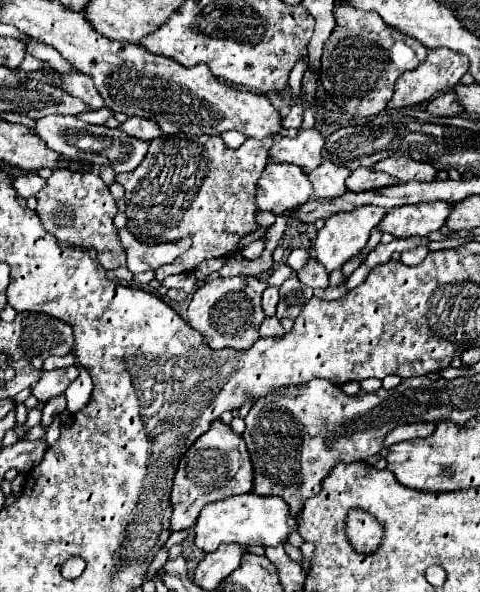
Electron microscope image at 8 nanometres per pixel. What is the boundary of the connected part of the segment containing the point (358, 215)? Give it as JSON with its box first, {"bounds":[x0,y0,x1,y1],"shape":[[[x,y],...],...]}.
{"bounds":[313,206,387,274],"shape":[[[365,206],[365,208],[357,208],[357,210],[351,210],[351,212],[337,212],[333,214],[331,218],[325,220],[325,226],[317,232],[317,240],[315,240],[315,246],[313,246],[313,254],[315,258],[325,266],[325,270],[331,274],[333,270],[341,270],[343,264],[353,258],[357,252],[363,250],[363,246],[367,244],[369,240],[369,234],[371,230],[383,220],[387,212],[381,210],[381,208],[375,208],[375,206]]]}

